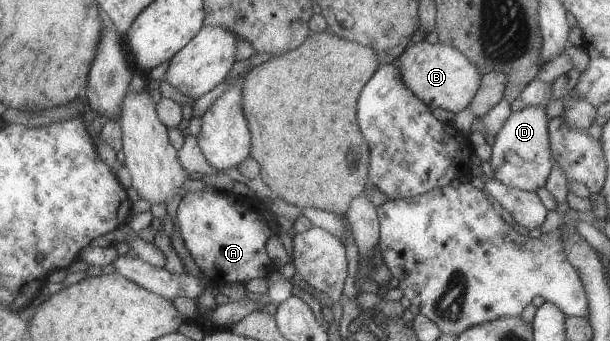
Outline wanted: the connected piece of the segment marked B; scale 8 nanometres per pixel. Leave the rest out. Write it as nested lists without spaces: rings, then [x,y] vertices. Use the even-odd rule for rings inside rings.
[[[425,39],[408,44],[392,64],[398,69],[406,88],[428,108],[433,109],[438,106],[455,114],[469,105],[481,79],[477,68],[463,53],[448,43],[431,44]]]

